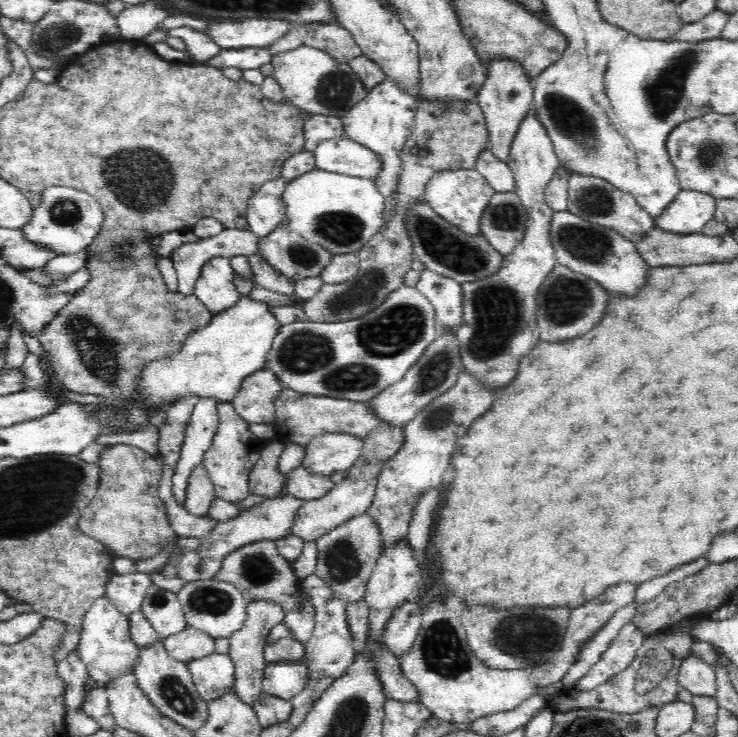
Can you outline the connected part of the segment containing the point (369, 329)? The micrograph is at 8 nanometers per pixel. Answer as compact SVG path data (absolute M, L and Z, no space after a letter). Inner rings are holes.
M404 285L392 292L376 310L346 322L296 321L279 328L268 351L266 368L276 373L283 384L302 393L329 396L367 403L381 390L402 378L422 358L426 348L440 336L435 310L416 287Z

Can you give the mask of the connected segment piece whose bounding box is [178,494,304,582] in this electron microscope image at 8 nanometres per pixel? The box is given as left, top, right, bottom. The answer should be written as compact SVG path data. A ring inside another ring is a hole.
M291 494L286 496L268 497L262 504L239 510L238 516L226 521L218 521L216 526L206 536L199 539L200 544L191 551L180 556L180 578L186 582L212 579L213 574L221 567L227 554L234 552L246 544L262 542L262 540L278 540L289 534L296 511L304 503L296 500Z

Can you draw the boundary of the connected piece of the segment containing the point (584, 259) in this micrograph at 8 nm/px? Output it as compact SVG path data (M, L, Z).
M568 210L555 212L550 222L550 243L558 265L588 276L614 295L631 295L645 283L648 267L635 250L635 244L612 229L587 222Z

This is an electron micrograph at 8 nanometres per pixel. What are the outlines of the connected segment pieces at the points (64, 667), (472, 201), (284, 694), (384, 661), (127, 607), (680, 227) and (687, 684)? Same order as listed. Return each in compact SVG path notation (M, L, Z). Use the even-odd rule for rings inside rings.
M72 652L66 660L57 663L57 674L64 682L65 702L68 708L81 709L87 696L89 672L87 666Z
M476 168L442 169L431 176L425 186L424 200L451 224L467 234L480 235L480 218L490 204L495 190Z
M267 663L264 670L263 692L290 701L302 692L308 680L307 663Z
M380 646L376 650L376 663L380 669L381 680L388 699L402 703L422 703L423 699L417 687L404 676L400 661L387 649Z
M114 572L107 580L105 597L111 603L128 616L136 609L140 609L146 592L153 586L152 575L132 572L118 574Z
M682 189L654 218L654 227L672 235L700 235L706 224L713 220L715 208L712 196Z
M694 655L688 656L678 672L679 685L693 696L717 698L719 685L716 669L706 661Z

